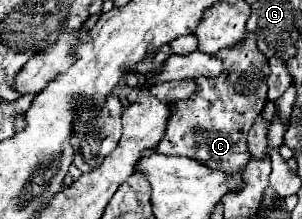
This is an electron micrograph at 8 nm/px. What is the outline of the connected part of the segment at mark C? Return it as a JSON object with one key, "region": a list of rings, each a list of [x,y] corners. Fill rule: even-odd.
{"region":[[[247,34],[245,42],[221,50],[217,56],[225,62],[223,74],[217,78],[195,78],[199,90],[189,100],[179,100],[175,104],[157,152],[187,156],[211,170],[237,174],[251,158],[247,150],[247,132],[267,102],[269,64],[257,50],[255,34]]]}

